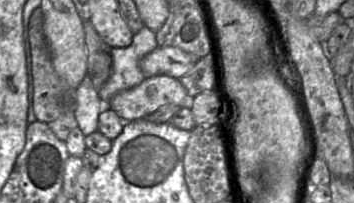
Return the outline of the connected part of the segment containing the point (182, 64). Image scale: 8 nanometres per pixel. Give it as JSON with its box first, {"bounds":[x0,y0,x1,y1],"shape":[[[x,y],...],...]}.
{"bounds":[139,47,198,79],"shape":[[[158,47],[144,56],[139,66],[145,78],[167,75],[180,79],[194,68],[198,60],[194,55],[177,47]]]}

